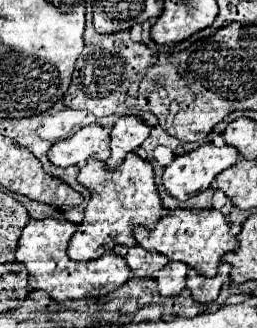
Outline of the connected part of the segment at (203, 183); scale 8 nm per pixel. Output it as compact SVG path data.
M203 144L197 150L175 156L175 160L163 172L165 190L177 198L187 200L187 196L207 190L213 178L225 168L237 164L239 152L235 146L215 146Z

